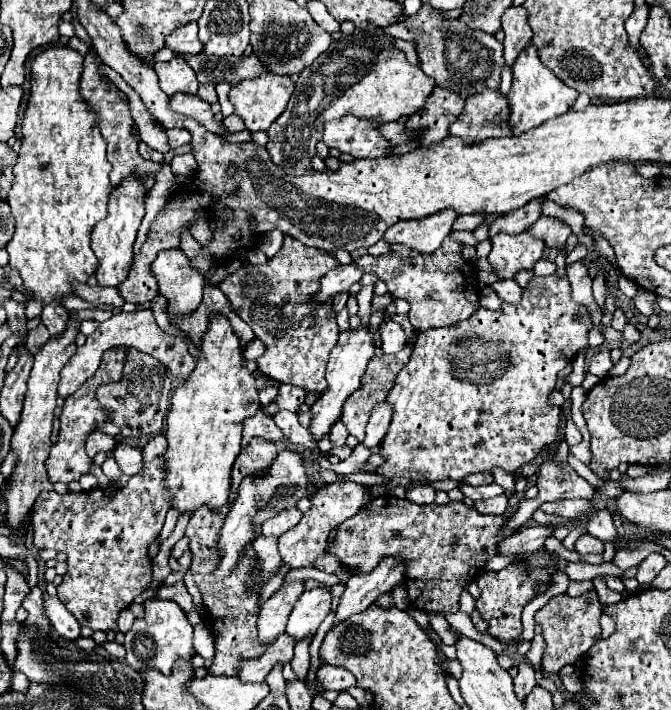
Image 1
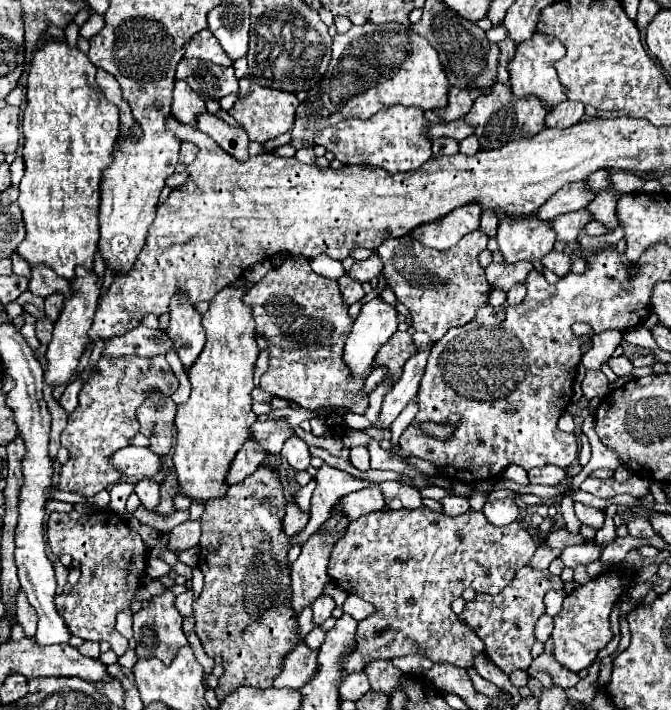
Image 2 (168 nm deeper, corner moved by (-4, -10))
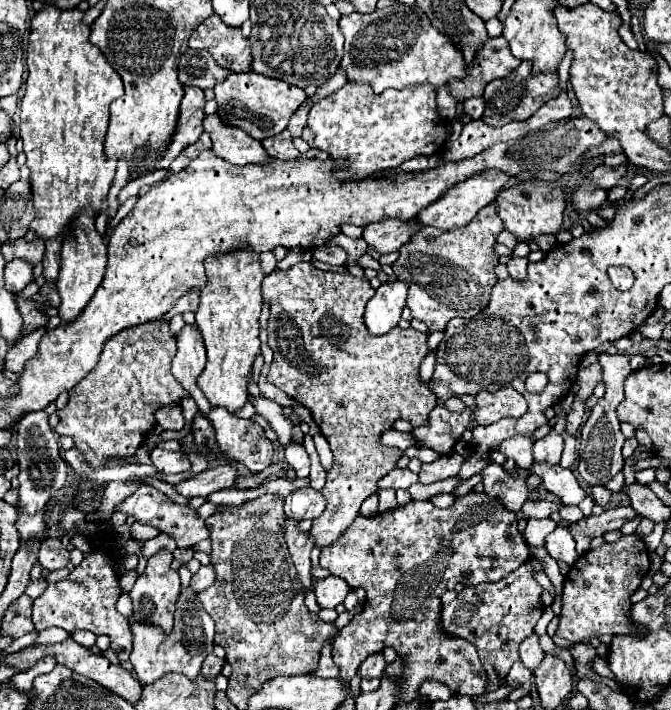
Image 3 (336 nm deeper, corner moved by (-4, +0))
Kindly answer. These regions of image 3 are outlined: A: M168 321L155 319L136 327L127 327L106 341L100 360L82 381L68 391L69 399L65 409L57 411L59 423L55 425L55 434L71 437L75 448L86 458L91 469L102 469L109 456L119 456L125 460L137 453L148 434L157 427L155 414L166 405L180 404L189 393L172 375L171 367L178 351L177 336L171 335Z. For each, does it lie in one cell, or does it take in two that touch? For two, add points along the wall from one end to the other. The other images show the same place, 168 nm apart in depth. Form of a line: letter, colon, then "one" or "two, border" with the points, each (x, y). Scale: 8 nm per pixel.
A: one

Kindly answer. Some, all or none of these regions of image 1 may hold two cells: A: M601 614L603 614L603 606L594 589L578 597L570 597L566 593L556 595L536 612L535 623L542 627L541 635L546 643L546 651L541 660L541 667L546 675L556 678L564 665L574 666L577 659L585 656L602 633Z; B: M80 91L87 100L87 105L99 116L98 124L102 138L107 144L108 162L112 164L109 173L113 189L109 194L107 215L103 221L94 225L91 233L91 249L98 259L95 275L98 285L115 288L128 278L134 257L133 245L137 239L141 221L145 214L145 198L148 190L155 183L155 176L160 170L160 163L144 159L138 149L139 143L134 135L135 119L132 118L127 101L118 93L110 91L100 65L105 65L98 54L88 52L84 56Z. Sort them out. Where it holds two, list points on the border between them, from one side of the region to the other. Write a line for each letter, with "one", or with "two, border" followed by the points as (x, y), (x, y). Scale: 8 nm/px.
A: one
B: two, border (113, 187), (125, 176), (131, 173), (138, 173), (145, 179), (144, 183), (147, 190)

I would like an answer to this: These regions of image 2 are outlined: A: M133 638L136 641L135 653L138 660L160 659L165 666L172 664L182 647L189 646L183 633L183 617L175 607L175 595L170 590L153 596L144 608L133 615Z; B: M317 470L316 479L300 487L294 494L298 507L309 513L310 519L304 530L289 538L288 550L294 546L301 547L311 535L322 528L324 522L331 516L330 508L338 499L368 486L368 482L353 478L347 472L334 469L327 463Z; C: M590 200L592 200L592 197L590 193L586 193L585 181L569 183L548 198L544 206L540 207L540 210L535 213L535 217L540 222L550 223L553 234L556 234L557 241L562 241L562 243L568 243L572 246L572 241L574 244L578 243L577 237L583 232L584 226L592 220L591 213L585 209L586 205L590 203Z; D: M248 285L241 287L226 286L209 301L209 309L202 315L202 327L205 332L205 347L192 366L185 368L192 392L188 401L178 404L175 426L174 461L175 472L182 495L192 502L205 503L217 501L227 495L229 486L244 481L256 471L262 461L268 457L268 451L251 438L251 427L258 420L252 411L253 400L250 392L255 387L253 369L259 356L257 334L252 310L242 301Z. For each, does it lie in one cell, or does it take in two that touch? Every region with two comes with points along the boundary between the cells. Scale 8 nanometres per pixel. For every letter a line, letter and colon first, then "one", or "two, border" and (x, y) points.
A: one
B: two, border (315, 480), (315, 487), (310, 498), (309, 512)
C: two, border (584, 208), (560, 214), (549, 222)
D: two, border (251, 438), (239, 449), (227, 470), (225, 479), (229, 485)

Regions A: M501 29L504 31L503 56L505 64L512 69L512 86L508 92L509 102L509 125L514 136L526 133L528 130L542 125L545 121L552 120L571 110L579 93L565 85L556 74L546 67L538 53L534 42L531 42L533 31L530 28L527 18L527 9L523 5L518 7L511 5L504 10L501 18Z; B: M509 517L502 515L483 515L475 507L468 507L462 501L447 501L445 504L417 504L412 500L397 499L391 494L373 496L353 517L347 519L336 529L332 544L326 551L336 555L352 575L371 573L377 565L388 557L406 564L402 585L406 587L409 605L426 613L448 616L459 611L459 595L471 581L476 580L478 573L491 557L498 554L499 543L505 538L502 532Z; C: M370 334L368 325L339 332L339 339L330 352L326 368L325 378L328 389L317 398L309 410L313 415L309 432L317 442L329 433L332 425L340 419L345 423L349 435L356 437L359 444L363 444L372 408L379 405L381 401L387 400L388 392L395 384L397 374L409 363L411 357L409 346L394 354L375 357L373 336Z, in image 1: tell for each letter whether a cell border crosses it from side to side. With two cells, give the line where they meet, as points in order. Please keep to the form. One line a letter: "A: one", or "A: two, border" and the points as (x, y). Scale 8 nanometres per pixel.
A: two, border (531, 42), (517, 55), (511, 66)
B: one
C: two, border (374, 356), (367, 363), (365, 372), (360, 380), (360, 385), (343, 403), (340, 418)

